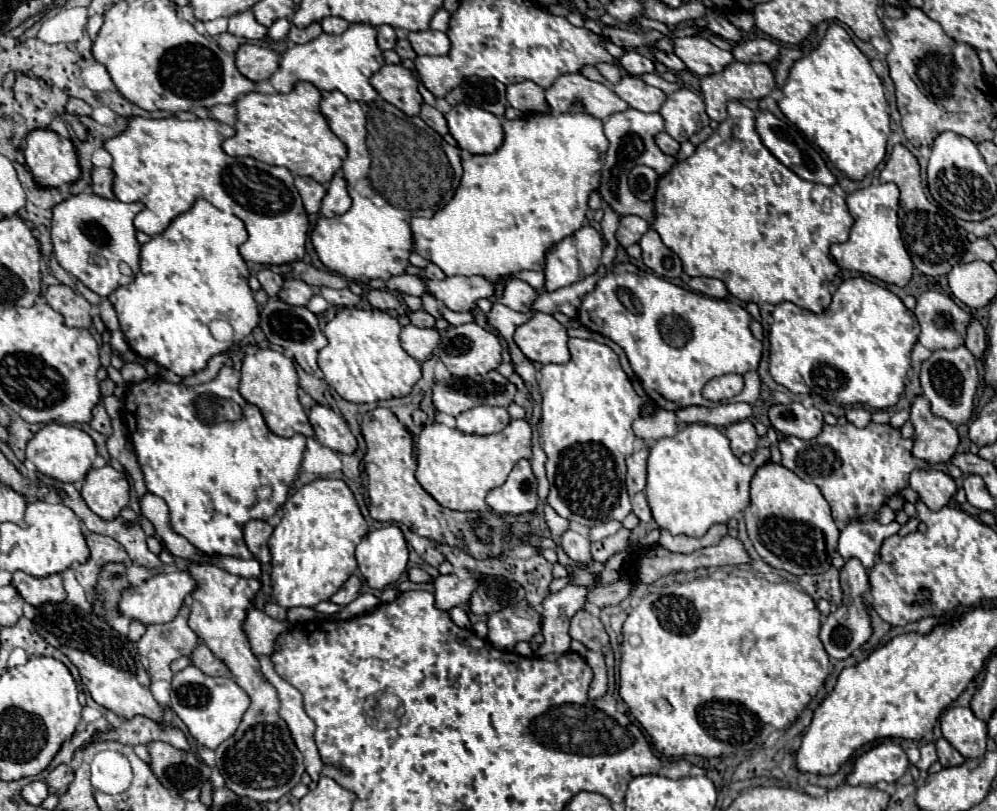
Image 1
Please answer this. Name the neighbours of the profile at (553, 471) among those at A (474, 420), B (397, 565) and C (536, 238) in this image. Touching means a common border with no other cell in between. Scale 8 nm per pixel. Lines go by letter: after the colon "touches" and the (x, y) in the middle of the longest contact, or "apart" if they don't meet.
A: apart
B: apart
C: apart

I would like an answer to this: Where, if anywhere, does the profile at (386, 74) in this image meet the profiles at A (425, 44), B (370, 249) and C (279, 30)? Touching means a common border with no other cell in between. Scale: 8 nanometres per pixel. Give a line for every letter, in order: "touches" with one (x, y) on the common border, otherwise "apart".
A: apart
B: touches (405, 112)
C: apart

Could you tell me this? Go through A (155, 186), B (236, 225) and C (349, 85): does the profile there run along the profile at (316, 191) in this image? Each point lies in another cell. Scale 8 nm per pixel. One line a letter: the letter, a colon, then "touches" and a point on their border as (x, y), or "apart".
A: touches (300, 197)
B: apart
C: apart

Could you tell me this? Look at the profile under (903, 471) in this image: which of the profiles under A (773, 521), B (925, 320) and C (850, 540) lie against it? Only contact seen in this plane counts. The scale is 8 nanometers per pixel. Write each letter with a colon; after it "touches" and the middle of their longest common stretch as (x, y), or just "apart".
A: touches (818, 488)
B: apart
C: touches (858, 519)

